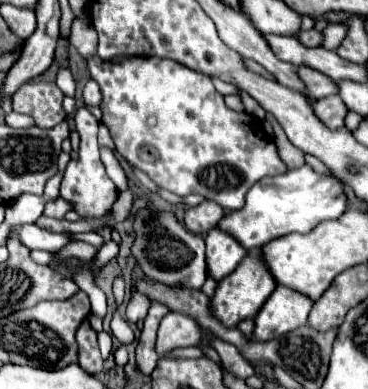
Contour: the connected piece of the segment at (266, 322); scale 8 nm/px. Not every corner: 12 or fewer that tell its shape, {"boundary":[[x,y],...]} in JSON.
{"boundary":[[277,285],[255,317],[251,341],[305,325],[313,301]]}

